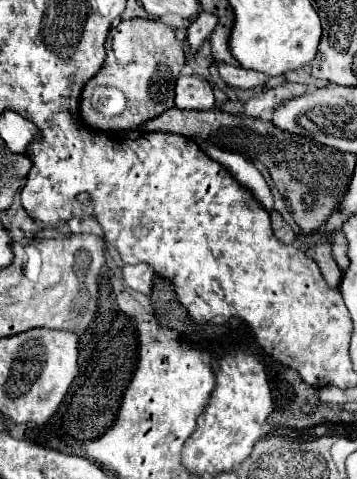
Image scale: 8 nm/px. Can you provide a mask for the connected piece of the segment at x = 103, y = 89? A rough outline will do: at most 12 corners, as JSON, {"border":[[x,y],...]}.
{"border":[[127,19],[81,97],[83,121],[135,131],[175,107],[183,45]]}

